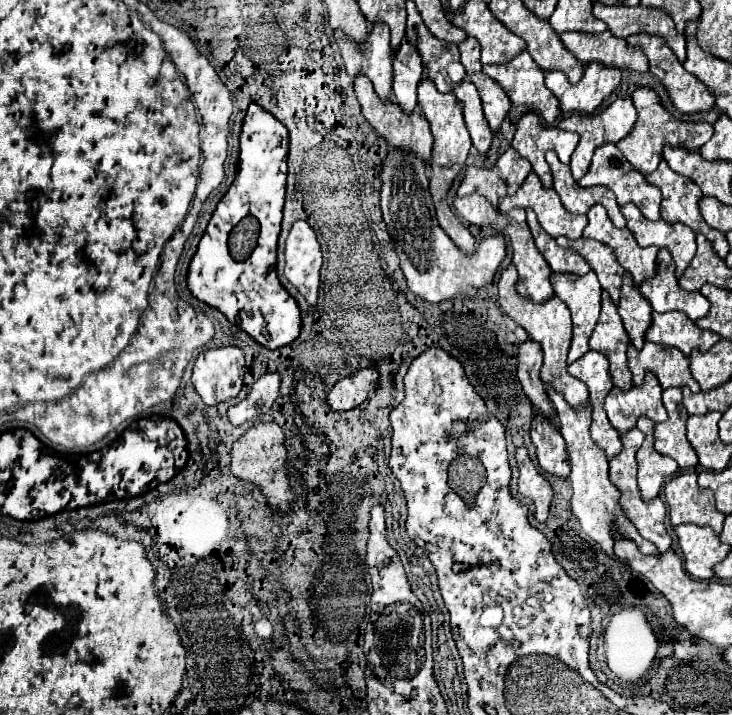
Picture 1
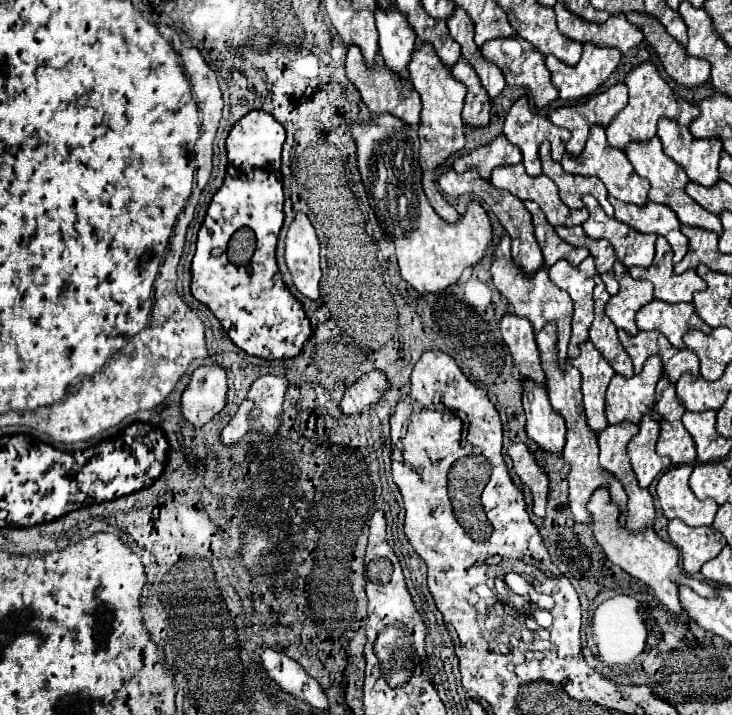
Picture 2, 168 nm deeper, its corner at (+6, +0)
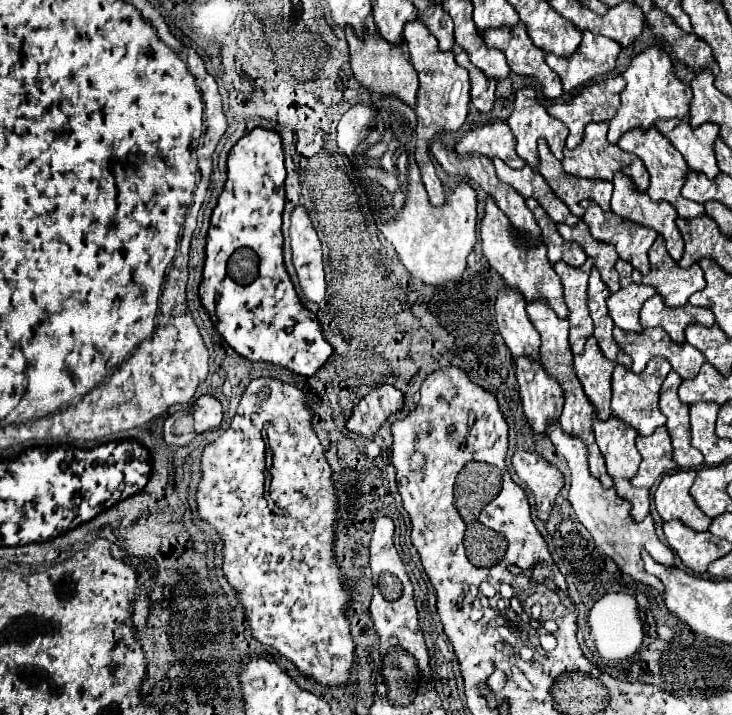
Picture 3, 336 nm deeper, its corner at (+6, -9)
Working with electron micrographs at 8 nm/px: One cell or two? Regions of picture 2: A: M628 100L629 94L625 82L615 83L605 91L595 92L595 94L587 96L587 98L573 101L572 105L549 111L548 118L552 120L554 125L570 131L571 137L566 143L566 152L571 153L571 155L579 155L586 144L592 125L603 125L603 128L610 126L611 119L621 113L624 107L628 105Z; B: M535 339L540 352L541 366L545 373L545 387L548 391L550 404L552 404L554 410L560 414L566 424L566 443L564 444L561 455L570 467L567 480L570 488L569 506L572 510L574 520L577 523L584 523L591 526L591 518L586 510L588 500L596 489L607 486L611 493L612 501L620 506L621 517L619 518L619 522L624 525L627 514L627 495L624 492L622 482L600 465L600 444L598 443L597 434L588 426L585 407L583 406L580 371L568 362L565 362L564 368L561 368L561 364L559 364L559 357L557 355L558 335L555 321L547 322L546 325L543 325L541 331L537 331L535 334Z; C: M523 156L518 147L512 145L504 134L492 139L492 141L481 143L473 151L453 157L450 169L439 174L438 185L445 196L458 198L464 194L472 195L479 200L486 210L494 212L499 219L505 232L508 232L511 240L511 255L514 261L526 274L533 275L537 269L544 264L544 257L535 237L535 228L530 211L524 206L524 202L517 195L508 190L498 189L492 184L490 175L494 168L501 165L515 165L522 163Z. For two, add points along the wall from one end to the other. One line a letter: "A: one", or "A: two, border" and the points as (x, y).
A: one
B: one
C: two, border (451, 167), (456, 171), (463, 171), (468, 167), (474, 167), (484, 178), (489, 178)

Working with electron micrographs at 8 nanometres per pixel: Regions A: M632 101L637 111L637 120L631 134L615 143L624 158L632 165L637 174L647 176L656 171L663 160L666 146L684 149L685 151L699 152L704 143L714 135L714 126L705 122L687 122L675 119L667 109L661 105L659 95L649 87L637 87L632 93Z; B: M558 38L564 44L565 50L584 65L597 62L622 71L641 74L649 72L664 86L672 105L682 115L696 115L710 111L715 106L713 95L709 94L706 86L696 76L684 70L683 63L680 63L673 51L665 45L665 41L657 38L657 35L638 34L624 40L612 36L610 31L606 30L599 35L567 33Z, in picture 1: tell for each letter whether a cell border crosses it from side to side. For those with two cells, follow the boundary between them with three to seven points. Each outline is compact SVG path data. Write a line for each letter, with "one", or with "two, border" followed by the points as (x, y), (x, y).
A: one
B: two, border (625, 40), (629, 46), (637, 46), (647, 58), (649, 71)

